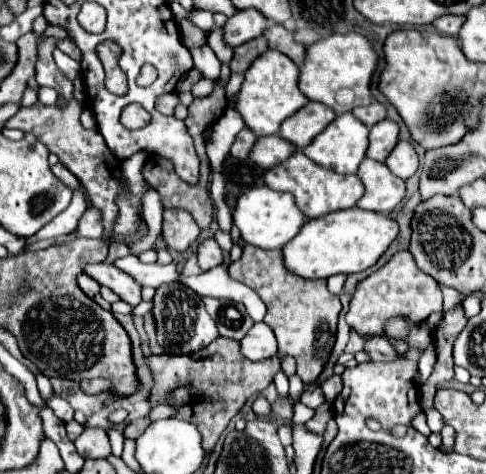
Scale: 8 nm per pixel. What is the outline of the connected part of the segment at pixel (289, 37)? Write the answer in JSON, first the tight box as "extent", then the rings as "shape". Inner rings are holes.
{"extent":[266,23,306,67],"shape":[[[272,23],[272,25],[266,29],[266,39],[268,39],[268,43],[270,43],[270,49],[276,49],[276,51],[288,55],[298,67],[304,63],[306,47],[294,39],[294,33],[292,33],[292,31],[284,29],[284,27],[278,25],[278,23]]]}

